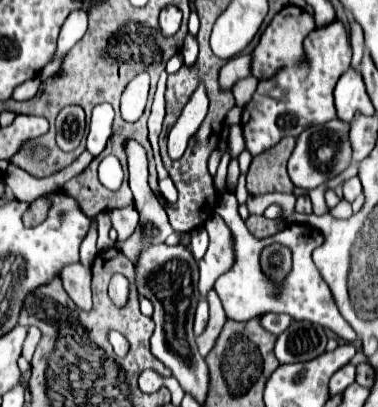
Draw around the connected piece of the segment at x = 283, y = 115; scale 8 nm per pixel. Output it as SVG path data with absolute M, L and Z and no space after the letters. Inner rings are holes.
M335 20L323 28L313 30L305 38L305 52L307 62L283 68L273 76L273 80L259 82L253 100L249 102L249 108L243 108L243 136L247 150L253 156L261 154L261 150L267 150L269 146L275 146L285 136L297 138L305 128L313 124L325 124L337 118L333 104L333 88L337 80L349 70L351 62L347 28Z

